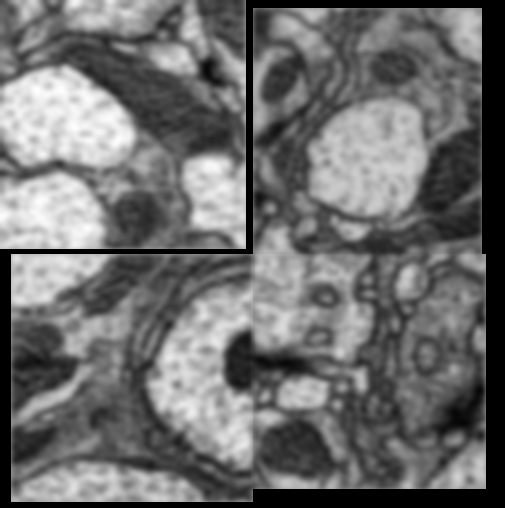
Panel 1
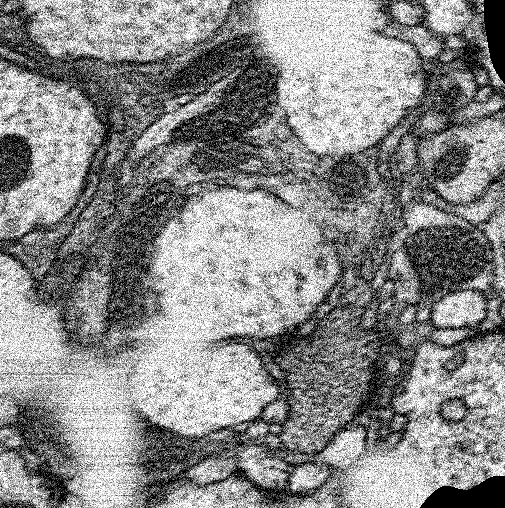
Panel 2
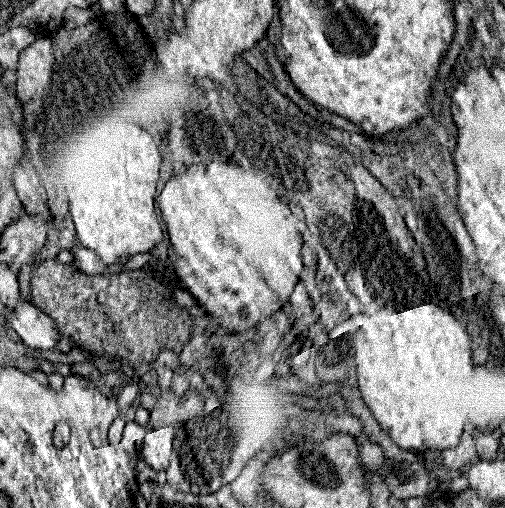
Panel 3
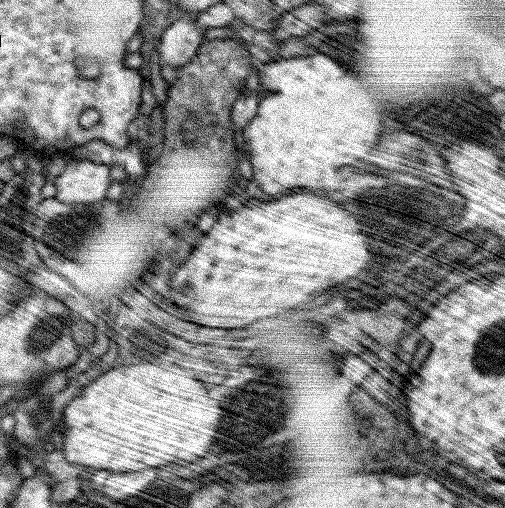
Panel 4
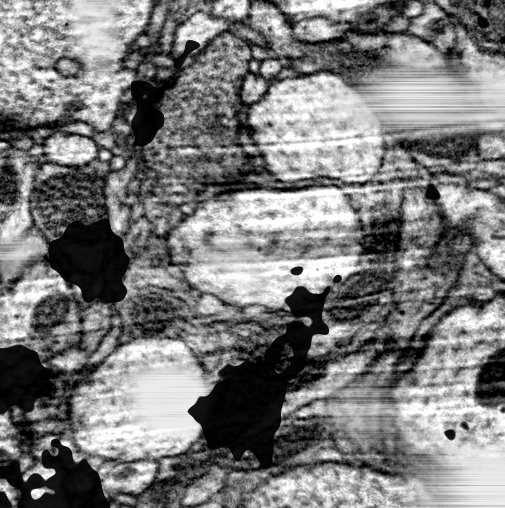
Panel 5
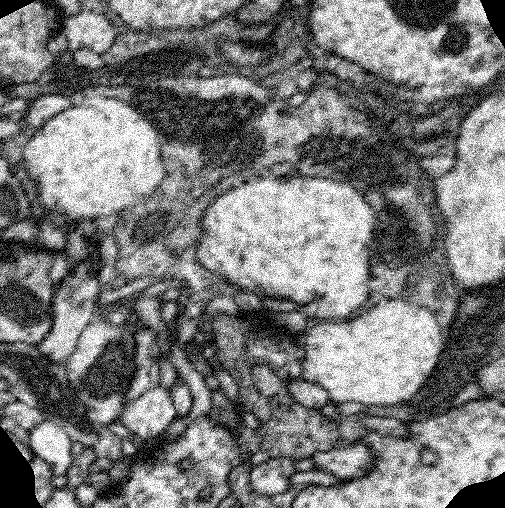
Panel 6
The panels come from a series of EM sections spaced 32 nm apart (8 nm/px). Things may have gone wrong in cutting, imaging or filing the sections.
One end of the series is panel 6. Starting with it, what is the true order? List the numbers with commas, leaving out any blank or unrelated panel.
6, 1, 4, 3, 2, 5

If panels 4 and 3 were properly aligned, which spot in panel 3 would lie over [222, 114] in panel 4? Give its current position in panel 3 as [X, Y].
[98, 286]

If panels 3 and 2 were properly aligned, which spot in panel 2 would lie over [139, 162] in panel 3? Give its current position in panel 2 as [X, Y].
[165, 367]

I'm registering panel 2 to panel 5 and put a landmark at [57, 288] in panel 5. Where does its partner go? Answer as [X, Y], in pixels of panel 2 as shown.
[446, 185]

